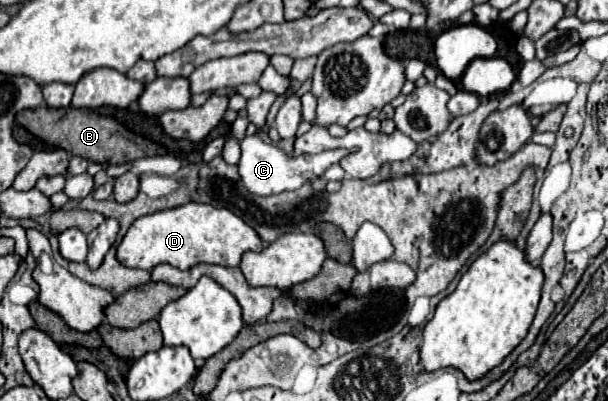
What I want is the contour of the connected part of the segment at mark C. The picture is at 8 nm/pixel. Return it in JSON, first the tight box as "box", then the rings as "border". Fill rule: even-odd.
{"box":[238,135,348,197],"border":[[[260,135],[244,137],[240,140],[241,157],[238,161],[238,173],[242,179],[242,185],[246,187],[248,193],[254,193],[258,197],[268,197],[276,195],[282,191],[294,191],[302,187],[306,181],[312,181],[320,177],[330,165],[338,163],[344,155],[348,155],[346,149],[330,149],[322,153],[304,153],[304,155],[292,155],[286,153],[282,147],[276,143],[264,141]]]}

